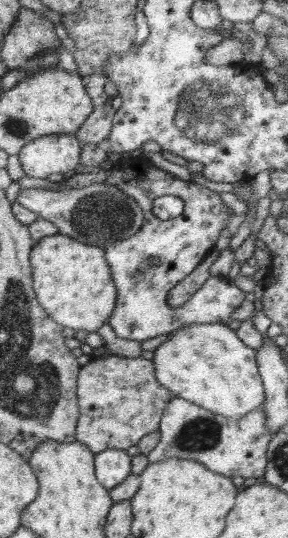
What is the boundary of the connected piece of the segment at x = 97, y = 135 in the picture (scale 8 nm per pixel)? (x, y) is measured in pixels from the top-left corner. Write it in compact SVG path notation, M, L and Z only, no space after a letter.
M111 104L95 106L87 119L76 132L77 140L83 144L96 144L104 146L109 133L111 132L112 120L116 110Z

